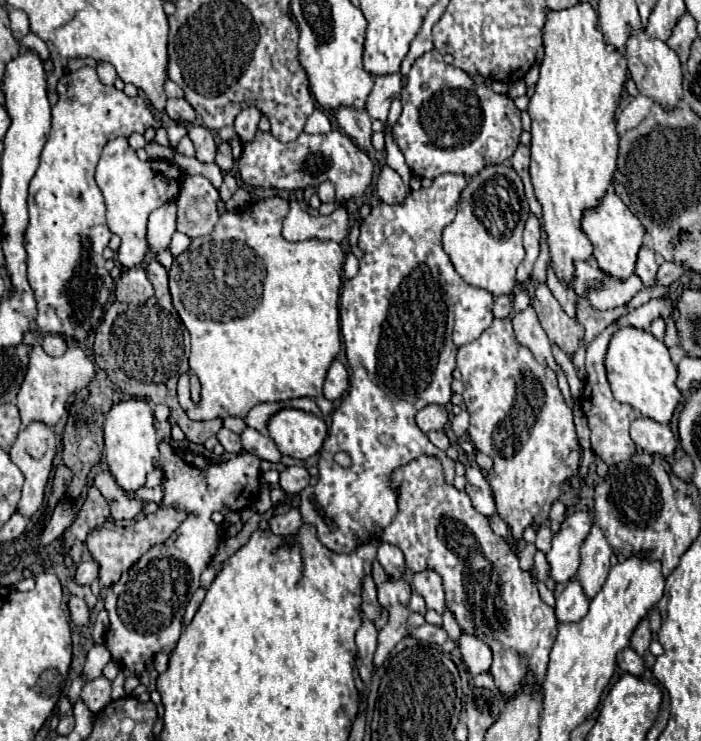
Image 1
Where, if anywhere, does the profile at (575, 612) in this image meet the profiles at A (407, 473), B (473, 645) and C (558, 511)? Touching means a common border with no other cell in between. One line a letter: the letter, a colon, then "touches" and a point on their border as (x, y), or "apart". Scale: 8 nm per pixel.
A: touches (555, 615)
B: apart
C: apart

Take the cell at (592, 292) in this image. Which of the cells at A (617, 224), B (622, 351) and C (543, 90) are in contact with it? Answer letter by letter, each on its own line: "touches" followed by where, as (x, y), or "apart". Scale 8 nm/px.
A: touches (610, 275)
B: apart
C: touches (574, 269)

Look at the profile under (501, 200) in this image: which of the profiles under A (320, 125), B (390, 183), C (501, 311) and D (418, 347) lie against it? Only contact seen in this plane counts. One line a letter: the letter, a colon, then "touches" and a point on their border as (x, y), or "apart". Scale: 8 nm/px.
A: apart
B: apart
C: touches (504, 295)
D: touches (449, 256)

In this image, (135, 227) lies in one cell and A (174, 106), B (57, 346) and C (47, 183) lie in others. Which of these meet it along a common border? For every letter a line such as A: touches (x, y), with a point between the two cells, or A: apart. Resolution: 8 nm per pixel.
A: apart
B: apart
C: touches (97, 183)

